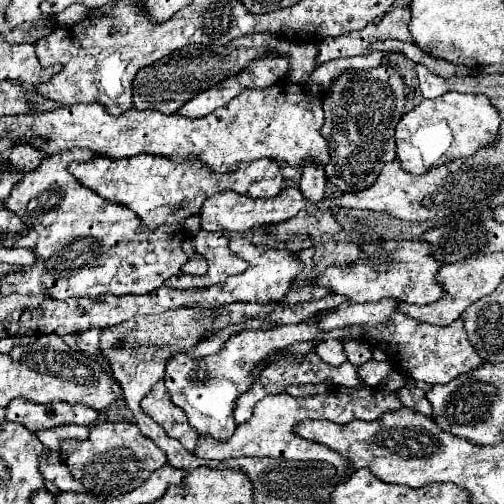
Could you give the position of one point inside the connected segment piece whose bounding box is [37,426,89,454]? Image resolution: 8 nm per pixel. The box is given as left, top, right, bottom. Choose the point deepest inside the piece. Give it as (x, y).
(52, 439)

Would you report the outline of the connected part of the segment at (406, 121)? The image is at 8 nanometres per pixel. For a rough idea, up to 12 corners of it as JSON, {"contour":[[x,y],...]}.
{"contour":[[445,92],[395,128],[403,170],[423,174],[499,136],[485,94]]}

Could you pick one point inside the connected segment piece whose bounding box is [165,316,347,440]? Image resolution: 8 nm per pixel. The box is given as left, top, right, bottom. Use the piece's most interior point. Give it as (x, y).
(206, 389)

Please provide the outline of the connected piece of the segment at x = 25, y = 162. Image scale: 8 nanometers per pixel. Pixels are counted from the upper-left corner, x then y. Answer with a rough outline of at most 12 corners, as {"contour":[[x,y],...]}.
{"contour":[[31,144],[11,148],[9,162],[33,170],[45,156]]}

